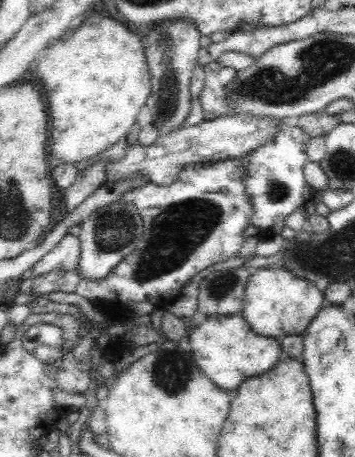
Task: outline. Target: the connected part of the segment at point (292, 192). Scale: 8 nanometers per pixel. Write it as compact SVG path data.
M284 122L280 128L280 133L267 144L255 148L251 154L241 156L249 161L249 176L245 178L253 202L253 216L249 218L249 224L252 233L259 238L279 233L285 218L311 201L315 194L304 177L304 166L308 161L307 145L311 137L294 122Z

